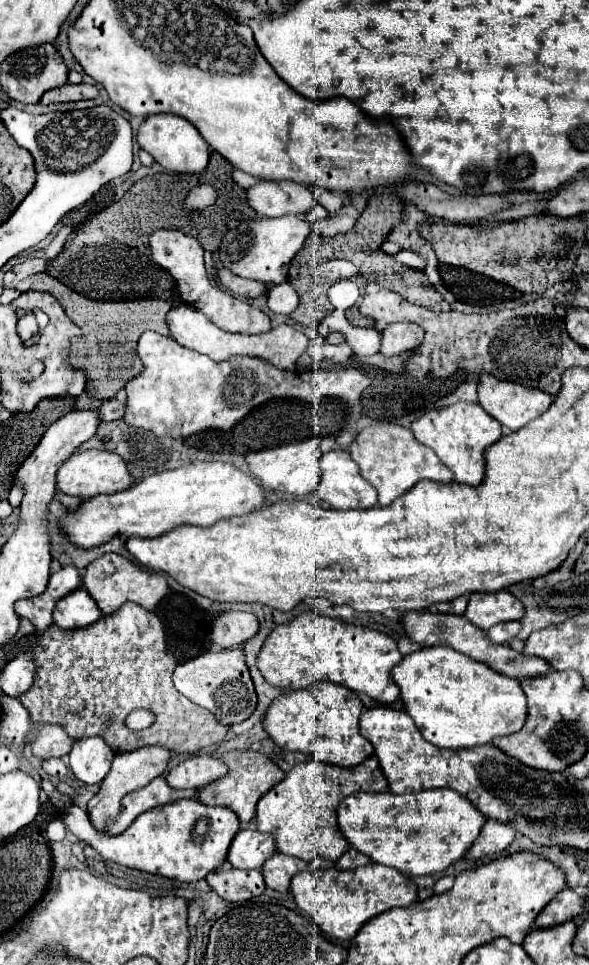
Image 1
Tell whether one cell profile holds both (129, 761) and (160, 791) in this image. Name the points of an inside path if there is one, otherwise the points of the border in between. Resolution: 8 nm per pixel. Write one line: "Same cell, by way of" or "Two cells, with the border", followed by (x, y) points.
Two cells, with the border (103, 833), (105, 825), (111, 819), (115, 819), (120, 813), (121, 801), (125, 798), (126, 794), (147, 786), (154, 778), (162, 777)

